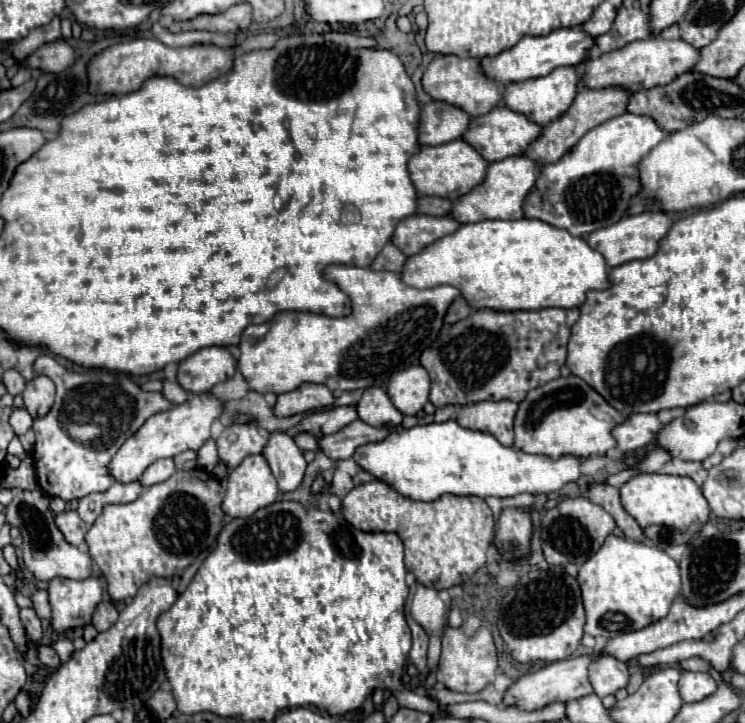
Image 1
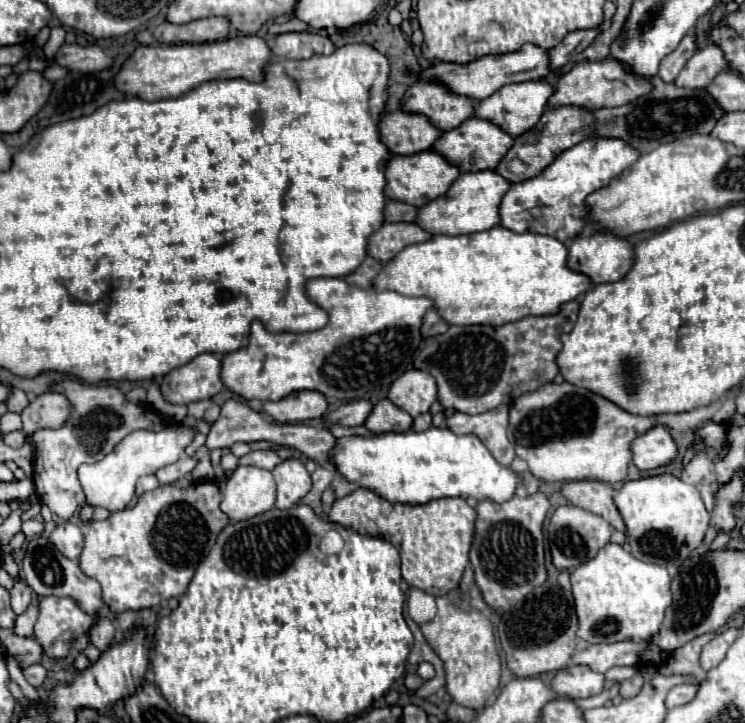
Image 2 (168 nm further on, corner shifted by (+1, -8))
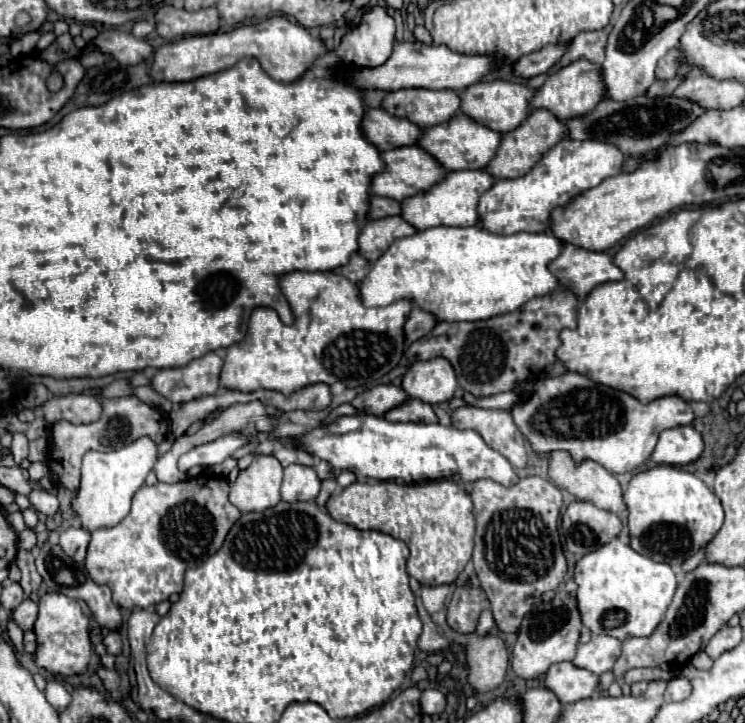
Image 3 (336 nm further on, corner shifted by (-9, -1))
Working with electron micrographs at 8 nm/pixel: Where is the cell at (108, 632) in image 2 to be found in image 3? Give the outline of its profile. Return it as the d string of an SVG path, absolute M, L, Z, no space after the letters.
M110 631L110 633L104 637L104 645L106 645L108 653L118 655L118 653L120 653L120 649L122 649L122 641L120 641L118 631Z

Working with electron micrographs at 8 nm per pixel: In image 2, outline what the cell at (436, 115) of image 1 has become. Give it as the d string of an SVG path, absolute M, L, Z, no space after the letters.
M402 110L380 116L380 140L392 154L416 154L430 150L442 132L426 116Z

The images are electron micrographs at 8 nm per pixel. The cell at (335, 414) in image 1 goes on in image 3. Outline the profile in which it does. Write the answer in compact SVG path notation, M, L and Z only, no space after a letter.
M378 385L372 387L364 393L360 393L352 405L368 415L384 415L386 409L392 409L394 405L400 405L402 401L406 401L406 393L402 393L402 389L394 387L394 385Z

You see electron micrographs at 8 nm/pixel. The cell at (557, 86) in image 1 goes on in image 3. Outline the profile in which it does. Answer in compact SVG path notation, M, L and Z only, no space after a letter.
M496 79L496 81L482 81L478 85L470 85L470 89L460 91L462 93L462 111L472 117L474 121L500 131L508 133L518 129L530 115L530 99L534 97L534 89L526 87L524 83L514 83L506 79Z

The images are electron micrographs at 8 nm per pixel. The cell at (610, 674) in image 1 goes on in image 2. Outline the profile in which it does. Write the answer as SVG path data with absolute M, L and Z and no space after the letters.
M566 666L558 670L552 678L552 688L560 692L560 696L568 696L568 700L590 698L602 692L604 674L592 672L586 666Z

